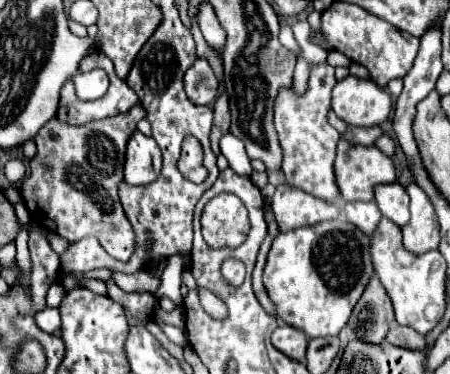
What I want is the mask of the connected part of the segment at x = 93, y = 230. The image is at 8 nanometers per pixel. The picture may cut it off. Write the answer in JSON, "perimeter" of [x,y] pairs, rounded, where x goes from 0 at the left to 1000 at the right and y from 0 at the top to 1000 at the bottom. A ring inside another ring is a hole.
{"perimeter":[[[304,278],[278,305],[180,337],[140,332],[127,316],[96,337],[78,364],[82,417],[64,433],[69,465],[47,497],[47,524],[69,567],[69,588],[149,647],[211,631],[242,684],[282,701],[300,668],[300,626],[264,540],[260,503],[273,481],[278,385],[318,310],[322,294]],[[171,449],[193,465],[198,481],[189,481]]]}

